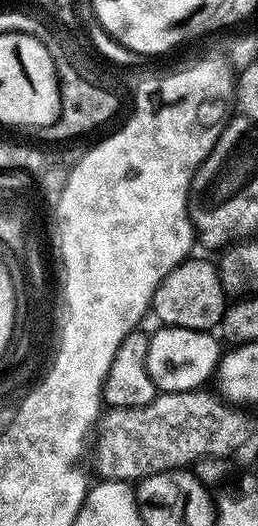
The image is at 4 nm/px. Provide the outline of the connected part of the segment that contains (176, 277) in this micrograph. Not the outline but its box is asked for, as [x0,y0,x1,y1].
[151,256,227,332]

